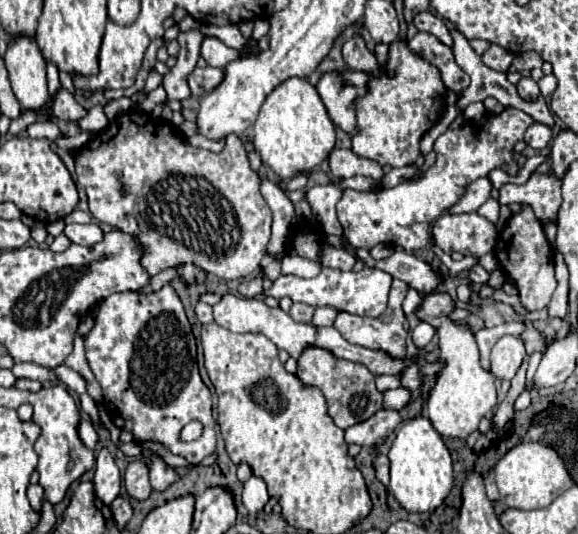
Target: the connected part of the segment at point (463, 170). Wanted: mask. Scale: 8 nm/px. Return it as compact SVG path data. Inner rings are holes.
M503 108L503 112L499 112L499 114L487 112L479 120L469 122L469 126L473 130L471 138L459 138L457 132L451 128L447 132L443 132L435 140L435 146L433 146L433 150L437 154L435 164L431 168L427 168L419 180L407 180L403 184L397 184L395 188L377 188L377 190L369 190L369 192L345 188L341 200L337 202L337 216L343 226L345 238L349 238L349 244L353 248L365 248L365 250L371 250L373 246L383 244L383 242L387 242L391 246L401 246L405 252L421 250L431 238L433 222L445 210L449 210L451 206L457 204L457 198L461 198L461 194L465 194L465 186L469 186L471 182L475 182L481 176L487 176L491 170L501 168L503 164L511 162L515 142L523 140L523 132L531 124L533 124L533 118L521 110L515 110L515 108Z

